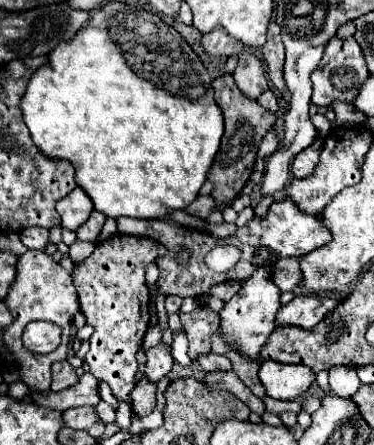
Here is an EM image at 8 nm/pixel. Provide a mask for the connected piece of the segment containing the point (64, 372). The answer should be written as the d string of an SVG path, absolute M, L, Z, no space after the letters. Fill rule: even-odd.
M57 361L53 367L53 383L51 383L51 391L63 391L67 387L73 387L79 377L75 373L75 369L67 363L67 361Z

